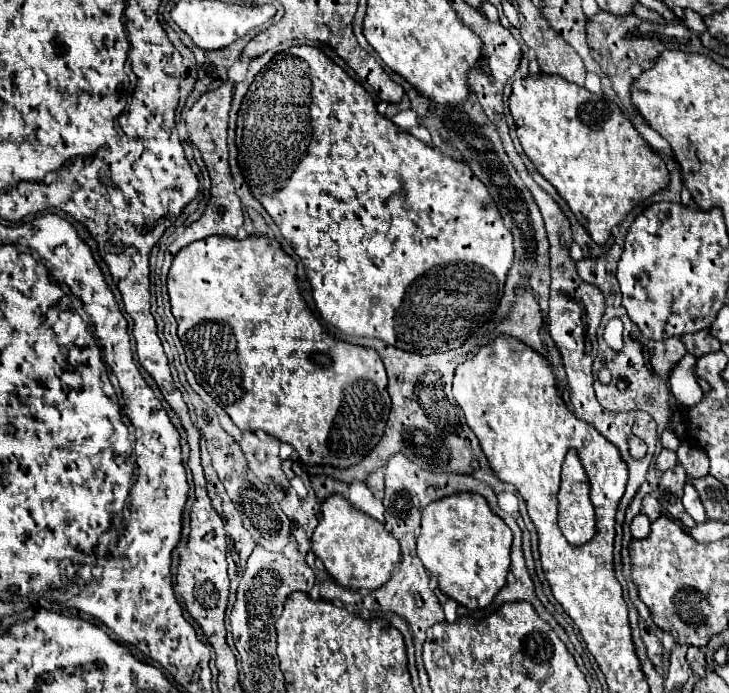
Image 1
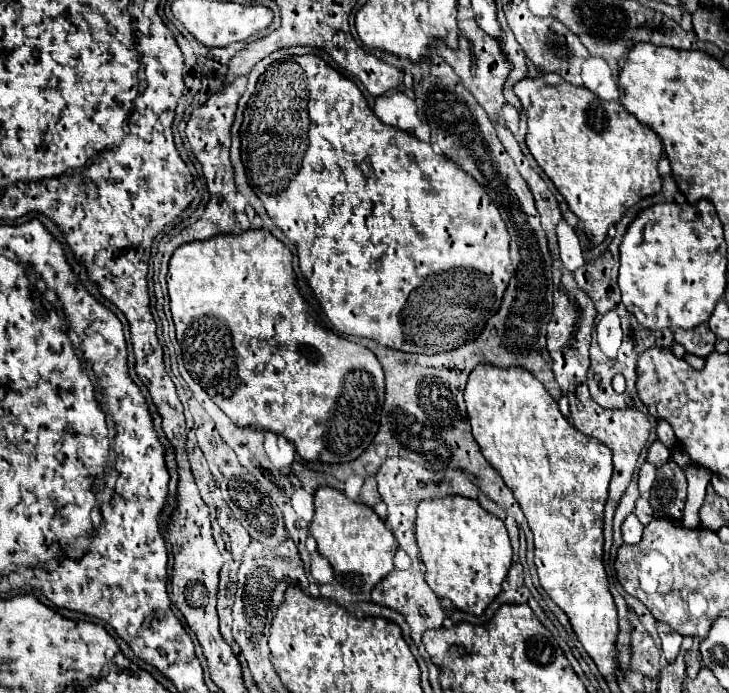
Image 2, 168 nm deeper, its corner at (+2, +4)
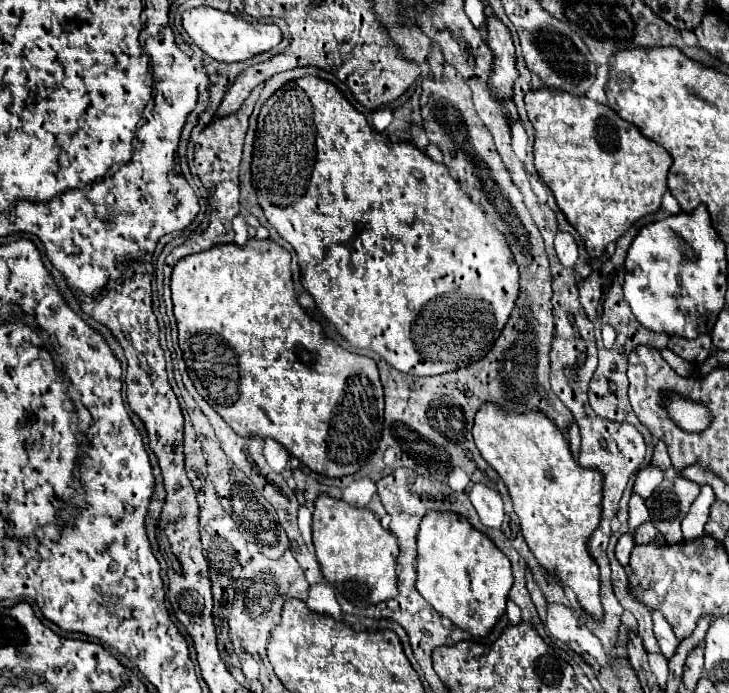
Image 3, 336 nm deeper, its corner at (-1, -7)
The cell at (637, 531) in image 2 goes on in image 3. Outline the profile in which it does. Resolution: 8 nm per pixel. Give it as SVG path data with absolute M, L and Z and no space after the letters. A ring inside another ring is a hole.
M622 534L618 544L616 544L616 558L618 562L626 568L628 566L628 560L630 560L630 552L634 548L634 538L630 534Z

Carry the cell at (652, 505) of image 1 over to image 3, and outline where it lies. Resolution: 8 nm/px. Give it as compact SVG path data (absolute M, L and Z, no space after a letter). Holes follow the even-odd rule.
M646 522L646 524L642 524L636 532L634 532L634 542L640 546L640 544L650 544L652 540L654 540L654 536L656 536L656 528L654 528L654 524L652 522Z

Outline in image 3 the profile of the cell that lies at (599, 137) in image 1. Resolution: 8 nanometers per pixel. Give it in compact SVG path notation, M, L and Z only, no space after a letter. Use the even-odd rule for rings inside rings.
M556 88L530 90L526 94L528 120L534 126L534 166L542 176L544 184L554 192L558 208L566 220L582 236L586 252L592 258L600 258L610 242L616 242L636 220L654 214L662 196L668 190L666 174L672 164L670 154L656 142L644 138L634 124L622 120L610 106L594 102L586 96L574 96Z

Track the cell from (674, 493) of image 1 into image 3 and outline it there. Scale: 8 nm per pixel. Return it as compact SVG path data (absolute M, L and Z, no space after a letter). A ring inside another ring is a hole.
M664 478L656 492L646 500L646 508L650 512L650 520L656 530L666 538L668 544L682 542L680 522L688 514L690 504L698 496L700 486L688 478ZM688 500L688 506L686 506Z

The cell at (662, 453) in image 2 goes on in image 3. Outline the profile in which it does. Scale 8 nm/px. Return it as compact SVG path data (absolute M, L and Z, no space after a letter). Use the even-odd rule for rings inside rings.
M646 466L646 468L642 468L642 470L636 474L632 492L646 500L646 498L654 492L654 488L660 484L662 478L664 478L664 474L662 474L660 468L656 468L656 466Z

